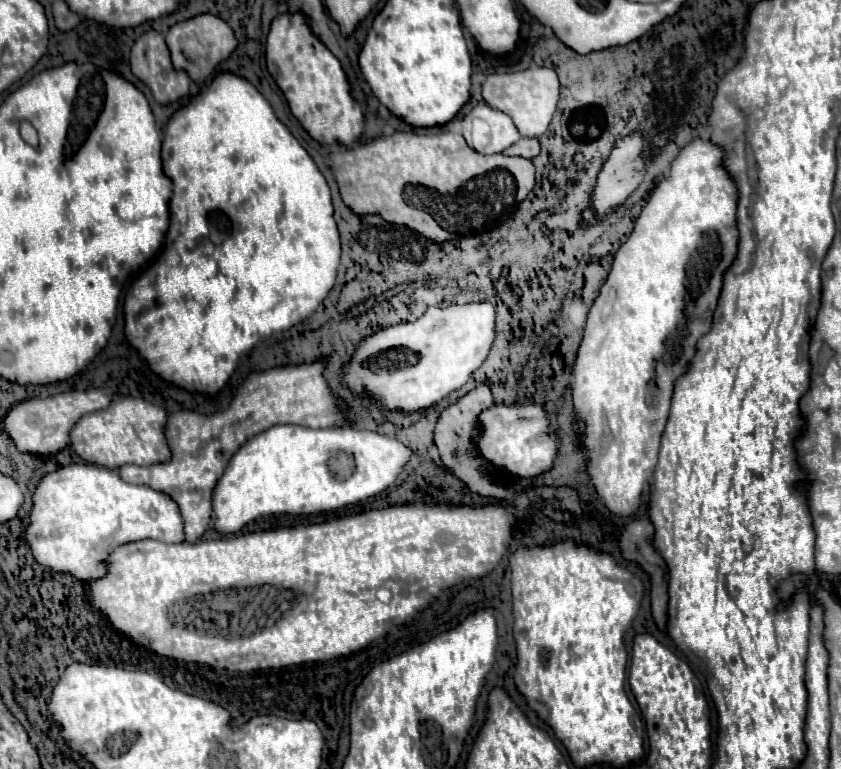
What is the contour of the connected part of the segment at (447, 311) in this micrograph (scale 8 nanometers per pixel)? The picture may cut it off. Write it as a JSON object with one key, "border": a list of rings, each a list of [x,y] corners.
{"border":[[[469,302],[469,304],[451,304],[445,308],[431,306],[419,320],[389,326],[369,338],[365,338],[351,362],[345,370],[345,382],[357,394],[373,394],[377,400],[383,402],[385,408],[395,410],[399,408],[405,414],[429,408],[431,404],[439,402],[447,394],[459,390],[467,384],[471,374],[487,360],[491,346],[495,342],[495,306],[489,302]]]}

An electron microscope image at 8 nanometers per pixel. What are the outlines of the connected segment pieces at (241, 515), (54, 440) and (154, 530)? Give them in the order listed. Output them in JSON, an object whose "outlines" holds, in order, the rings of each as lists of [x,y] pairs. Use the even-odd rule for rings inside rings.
{"outlines":[[[[279,424],[273,426],[259,436],[251,438],[239,452],[231,458],[223,480],[219,480],[219,488],[215,488],[215,530],[221,534],[239,532],[245,524],[269,516],[269,514],[317,514],[331,512],[347,504],[355,504],[359,500],[371,498],[385,488],[389,488],[397,476],[405,470],[413,450],[405,446],[401,440],[371,432],[371,430],[355,430],[355,428],[327,428],[313,430],[297,424]],[[337,454],[349,454],[355,462],[351,476],[339,478],[331,472],[329,460]]],[[[95,388],[89,392],[77,392],[77,390],[63,392],[45,400],[39,400],[39,398],[25,400],[17,404],[15,408],[11,408],[11,412],[7,412],[7,416],[3,418],[3,430],[13,438],[13,442],[17,444],[21,452],[55,454],[65,450],[71,444],[69,432],[83,414],[105,410],[111,400],[113,400],[113,394],[101,388]]],[[[71,464],[43,476],[35,494],[31,524],[25,540],[39,564],[69,572],[79,580],[95,580],[107,574],[107,558],[121,544],[137,540],[161,540],[183,544],[183,518],[177,502],[149,486],[127,484],[117,470],[95,464]]]]}

